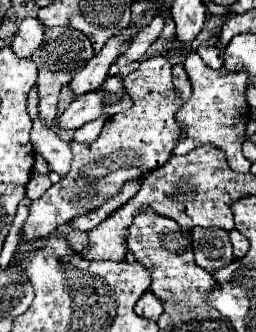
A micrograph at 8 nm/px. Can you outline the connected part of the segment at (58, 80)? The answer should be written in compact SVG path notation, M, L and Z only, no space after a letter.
M57 26L57 28L47 28L45 30L45 38L43 44L31 54L31 60L37 66L37 90L39 90L39 118L45 126L53 126L55 116L57 116L57 98L59 98L59 90L71 82L73 74L77 74L77 70L81 70L91 58L95 56L93 46L89 42L89 38L73 28L65 28L65 26Z

